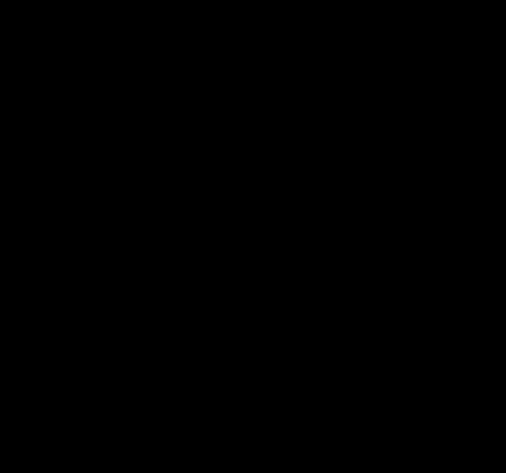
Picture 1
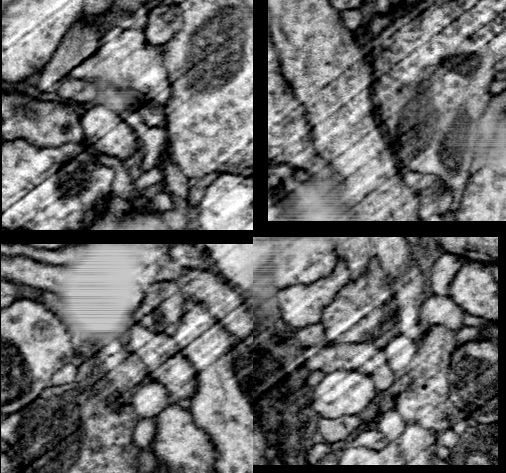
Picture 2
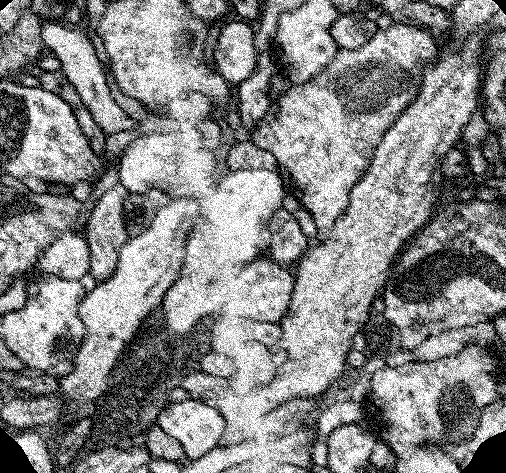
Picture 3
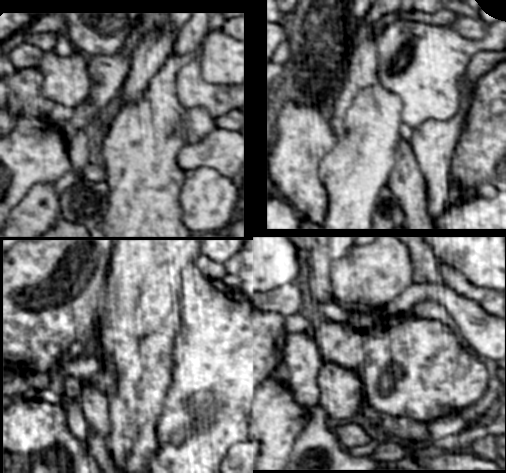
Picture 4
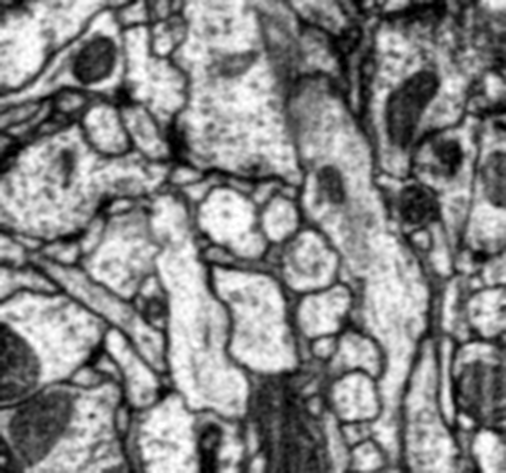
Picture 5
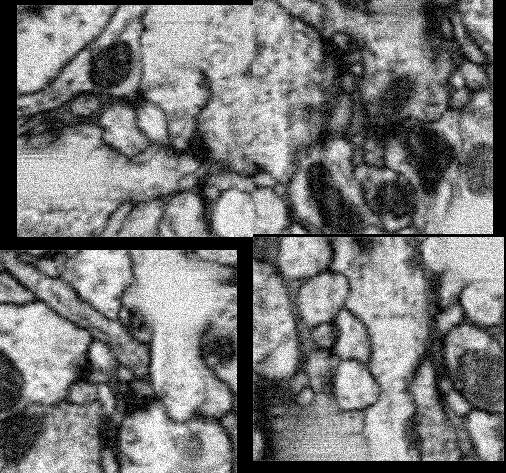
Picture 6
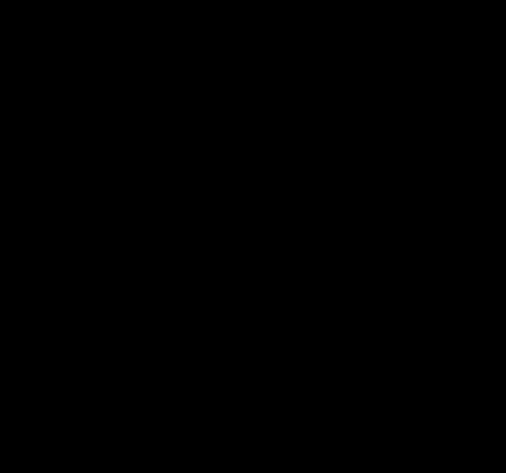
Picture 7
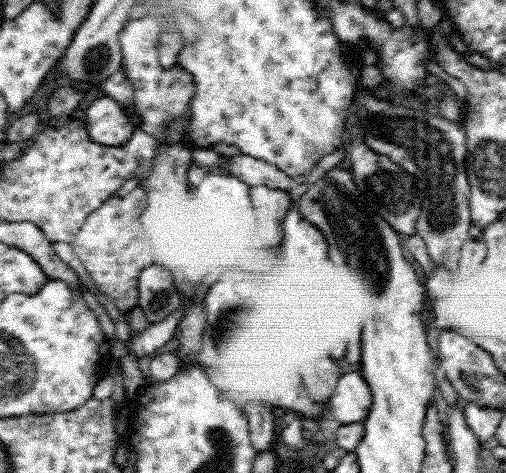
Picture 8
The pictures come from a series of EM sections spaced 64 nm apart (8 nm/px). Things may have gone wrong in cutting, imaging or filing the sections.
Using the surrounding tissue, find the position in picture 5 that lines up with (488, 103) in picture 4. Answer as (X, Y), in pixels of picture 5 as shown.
(112, 449)

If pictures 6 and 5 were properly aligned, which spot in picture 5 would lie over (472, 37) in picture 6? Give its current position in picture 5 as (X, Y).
(485, 40)

